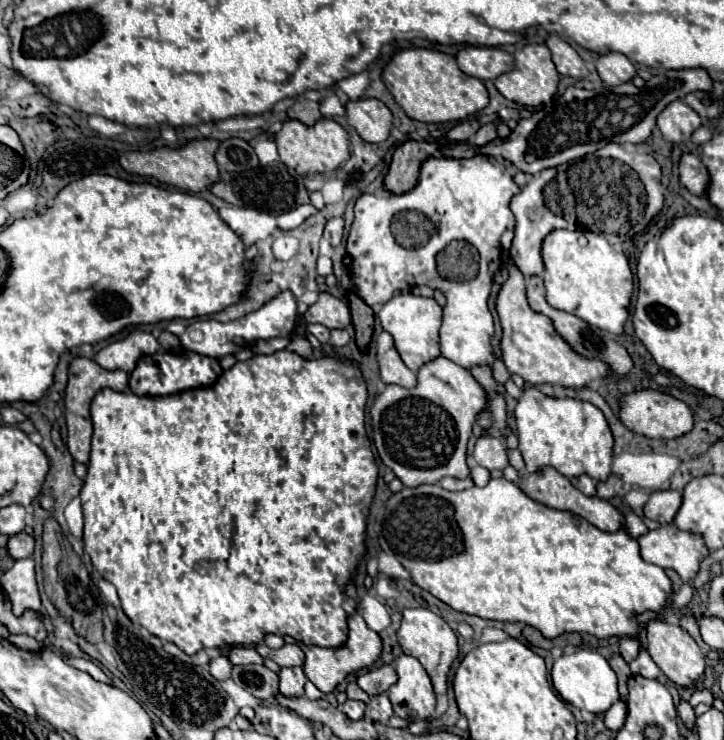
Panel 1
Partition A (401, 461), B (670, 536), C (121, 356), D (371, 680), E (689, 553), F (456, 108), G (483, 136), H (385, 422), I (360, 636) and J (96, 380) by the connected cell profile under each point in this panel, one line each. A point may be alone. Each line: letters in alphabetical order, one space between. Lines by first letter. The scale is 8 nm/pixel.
A H
B E
C
D
F
G
I
J

